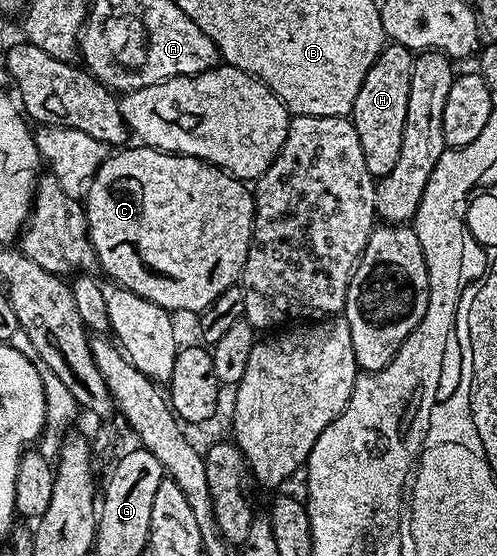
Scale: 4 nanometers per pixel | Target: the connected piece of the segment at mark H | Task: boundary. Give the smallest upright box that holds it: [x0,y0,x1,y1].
[352,44,414,180]

